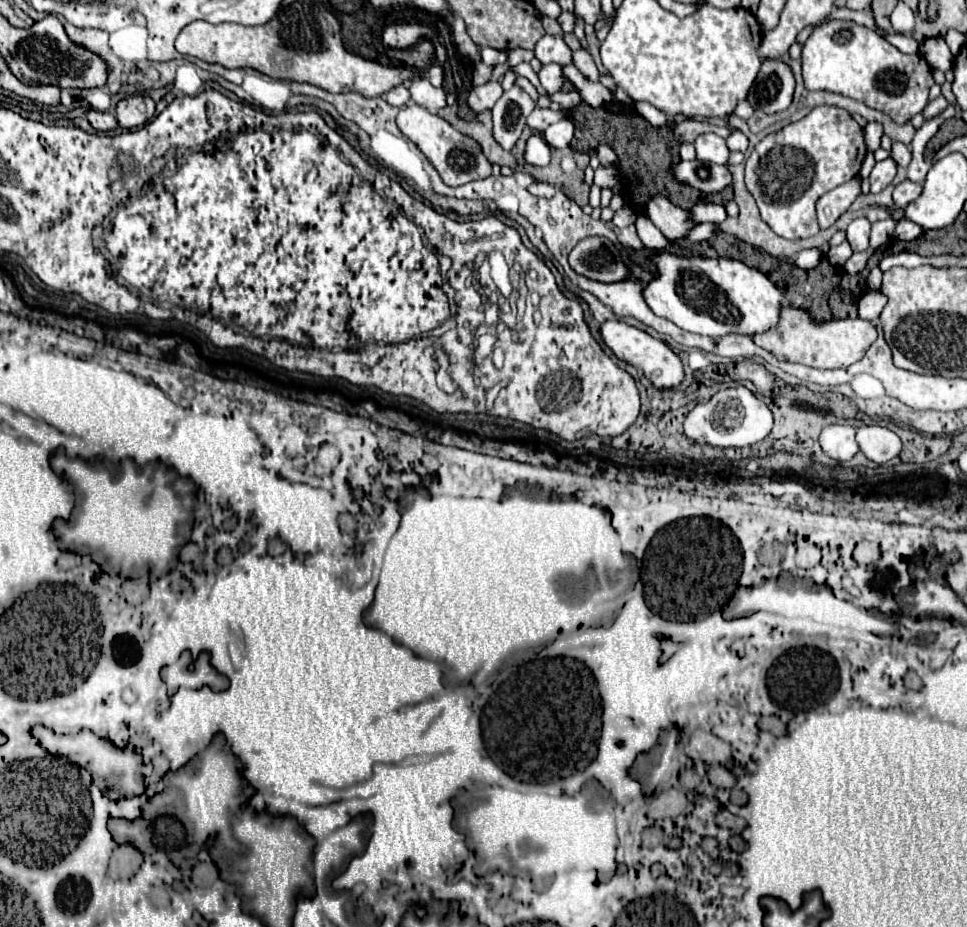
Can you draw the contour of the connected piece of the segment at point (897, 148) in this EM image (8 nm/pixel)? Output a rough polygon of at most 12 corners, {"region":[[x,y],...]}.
{"region":[[893,141],[891,159],[899,167],[911,161],[909,147]]}

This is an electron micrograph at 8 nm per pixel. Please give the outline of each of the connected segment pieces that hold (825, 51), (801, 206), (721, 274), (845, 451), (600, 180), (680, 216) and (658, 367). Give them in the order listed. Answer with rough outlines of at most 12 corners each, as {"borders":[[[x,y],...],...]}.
{"borders":[[[829,19],[801,53],[809,91],[907,123],[931,69],[873,29]],[[839,107],[769,133],[745,161],[761,219],[819,233],[815,205],[867,153]],[[651,255],[651,311],[689,333],[755,335],[783,291],[725,257]],[[829,425],[819,441],[831,459],[859,451],[855,427]],[[613,167],[595,169],[593,183],[613,187],[617,183]],[[657,195],[647,217],[673,243],[697,225],[691,211]],[[623,321],[599,325],[605,345],[657,389],[683,383],[681,357]]]}

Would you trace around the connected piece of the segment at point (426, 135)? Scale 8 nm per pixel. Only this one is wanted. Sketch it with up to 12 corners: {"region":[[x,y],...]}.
{"region":[[415,103],[397,127],[449,187],[485,179],[477,141]]}

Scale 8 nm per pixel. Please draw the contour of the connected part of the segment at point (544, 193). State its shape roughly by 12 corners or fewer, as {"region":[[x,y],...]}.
{"region":[[543,181],[527,187],[533,195],[551,199],[555,187]]}

